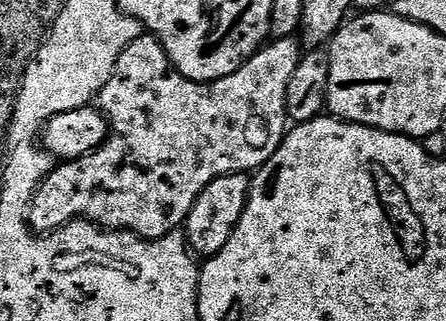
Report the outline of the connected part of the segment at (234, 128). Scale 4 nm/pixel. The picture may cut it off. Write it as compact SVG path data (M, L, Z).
M144 33L139 39L132 41L132 45L124 49L124 53L120 53L116 61L116 69L112 69L112 77L108 77L108 85L104 85L104 89L96 100L102 114L110 122L110 136L91 155L82 155L78 159L59 162L54 170L48 172L42 183L34 190L34 196L28 208L28 222L31 228L38 233L49 233L58 230L66 223L73 223L75 219L89 219L91 223L97 223L111 231L130 231L133 235L139 235L141 239L159 239L179 230L185 224L196 197L200 197L200 193L204 193L204 189L212 185L216 177L231 175L237 171L253 173L269 161L272 153L276 153L276 149L282 144L288 130L286 113L288 81L292 81L292 73L296 73L296 65L300 65L303 54L303 48L297 38L274 39L259 47L258 52L243 67L236 69L236 73L211 83L197 83L175 71L158 38L155 35Z

